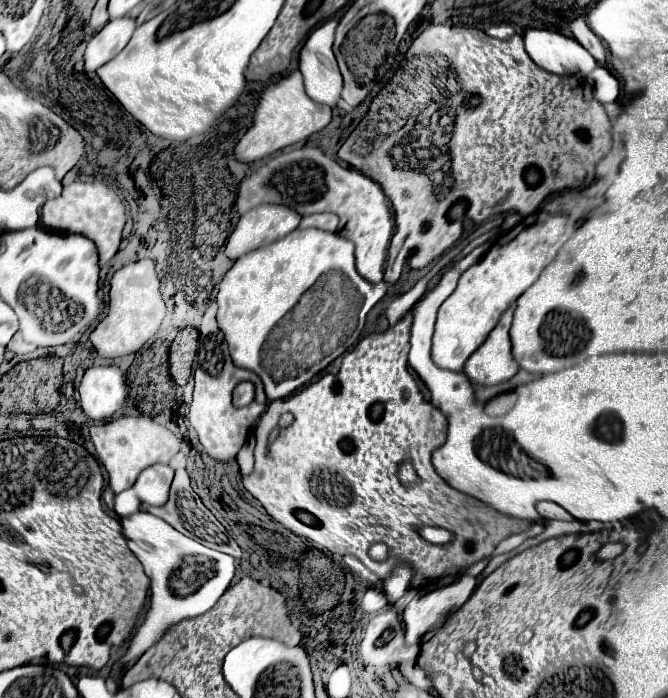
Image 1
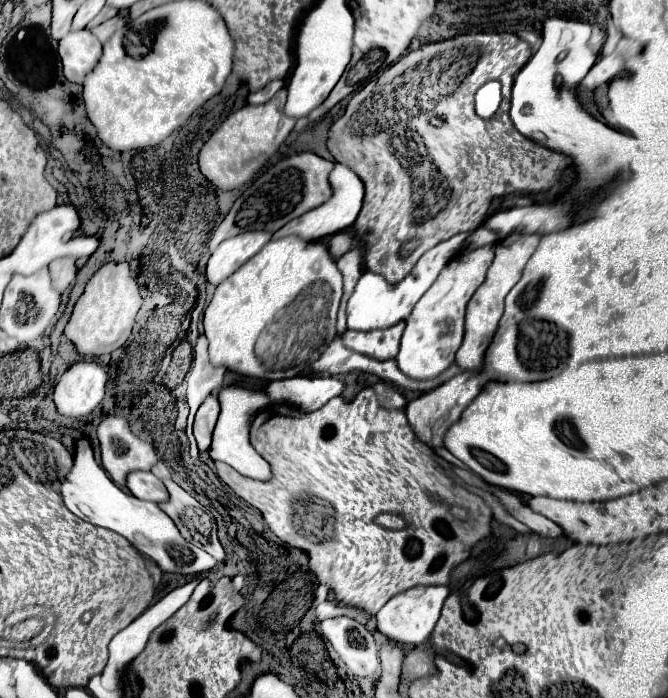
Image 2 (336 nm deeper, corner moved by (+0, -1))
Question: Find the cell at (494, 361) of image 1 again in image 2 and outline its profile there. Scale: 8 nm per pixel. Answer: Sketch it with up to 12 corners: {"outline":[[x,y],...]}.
{"outline":[[538,234],[498,242],[486,282],[466,310],[456,364],[478,372]]}

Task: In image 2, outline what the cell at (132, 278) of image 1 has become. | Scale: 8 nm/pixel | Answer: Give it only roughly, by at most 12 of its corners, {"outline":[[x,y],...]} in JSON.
{"outline":[[128,262],[88,280],[64,334],[82,356],[130,340],[140,288]]}

